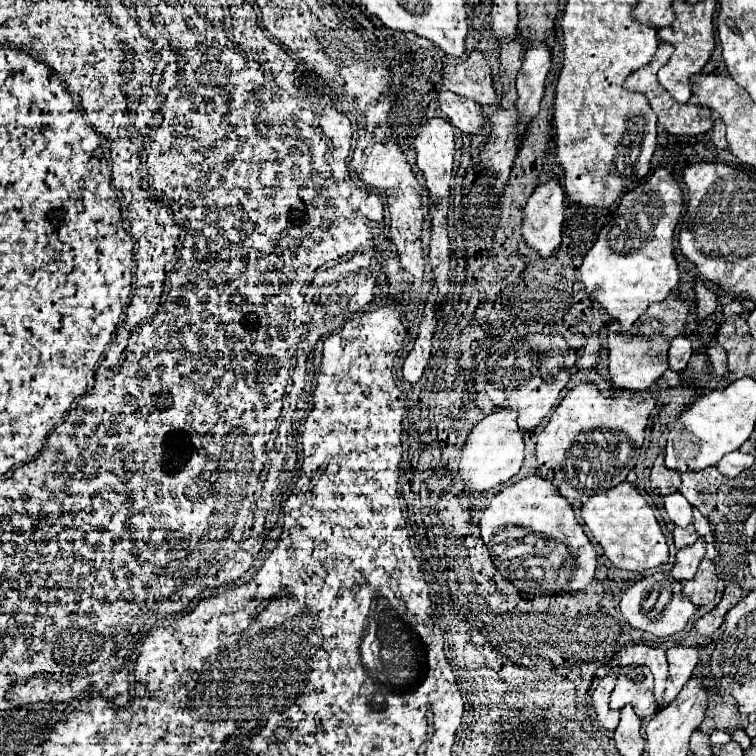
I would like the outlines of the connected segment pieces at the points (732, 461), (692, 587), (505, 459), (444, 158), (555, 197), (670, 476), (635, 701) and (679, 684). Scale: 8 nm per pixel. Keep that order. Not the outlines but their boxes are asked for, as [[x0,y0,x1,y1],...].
[[717,450,755,478],[683,558,717,606],[459,412,523,488],[415,118,455,198],[523,180,563,258],[651,454,681,496],[609,678,659,718],[663,646,697,704]]

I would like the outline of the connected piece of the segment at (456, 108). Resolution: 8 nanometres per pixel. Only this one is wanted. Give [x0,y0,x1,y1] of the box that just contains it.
[439,92,485,134]

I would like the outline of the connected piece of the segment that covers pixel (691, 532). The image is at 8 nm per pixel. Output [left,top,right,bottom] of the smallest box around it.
[673,526,699,548]

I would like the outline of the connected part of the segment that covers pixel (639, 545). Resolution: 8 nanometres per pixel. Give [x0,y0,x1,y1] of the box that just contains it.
[581,482,669,572]

